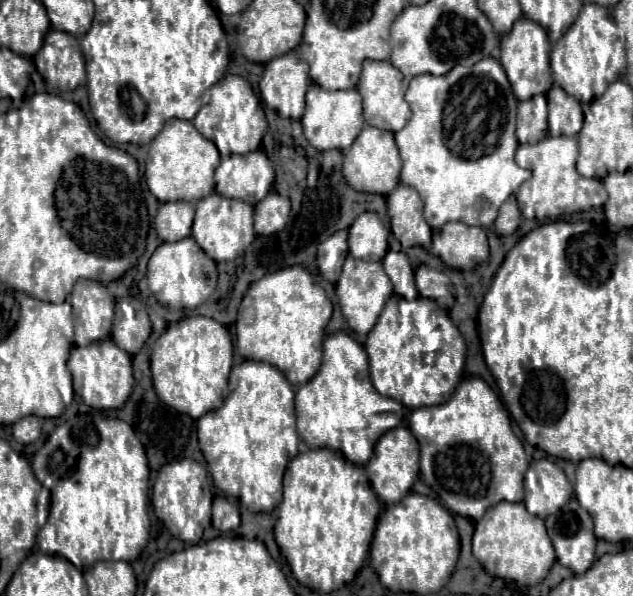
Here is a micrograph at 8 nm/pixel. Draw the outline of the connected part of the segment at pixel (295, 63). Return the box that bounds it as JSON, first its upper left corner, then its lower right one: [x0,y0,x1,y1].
[259,52,309,118]

